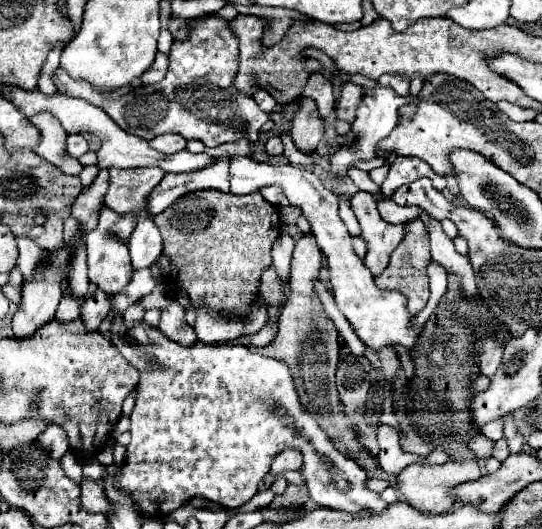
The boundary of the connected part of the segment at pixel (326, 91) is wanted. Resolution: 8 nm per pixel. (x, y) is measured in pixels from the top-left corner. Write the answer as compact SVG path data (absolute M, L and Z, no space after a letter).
M313 74L311 80L307 82L307 90L303 90L301 98L309 96L317 102L319 108L319 116L323 120L329 118L329 114L335 112L335 92L333 92L333 84L331 80L325 80L323 74Z

